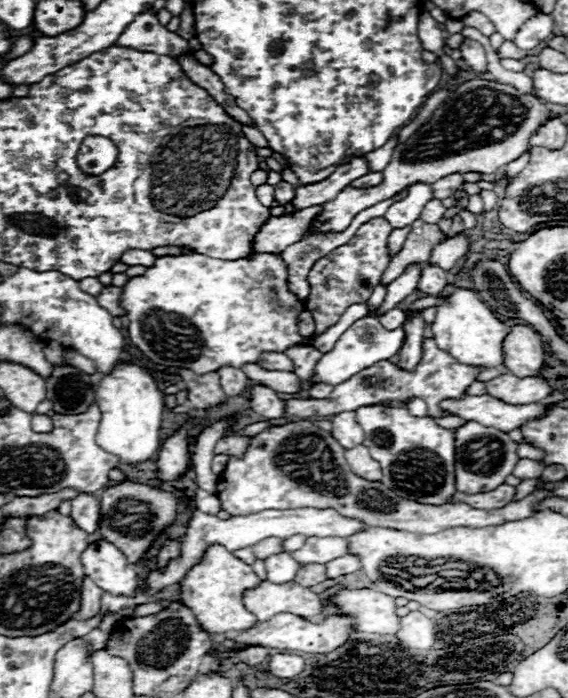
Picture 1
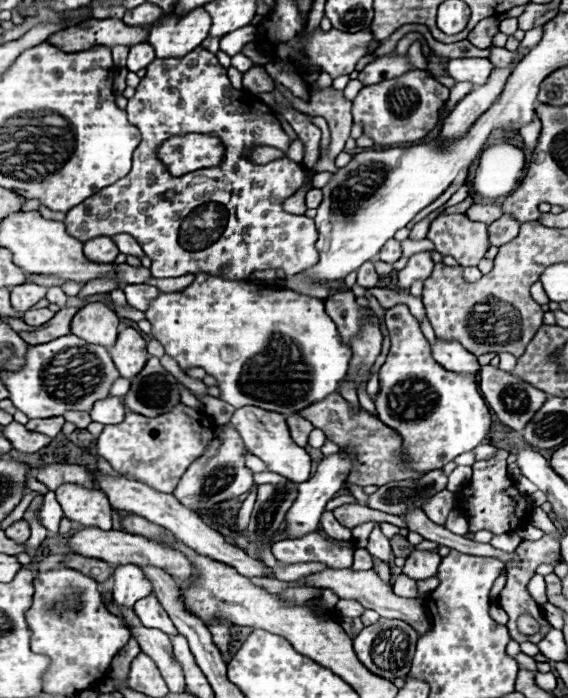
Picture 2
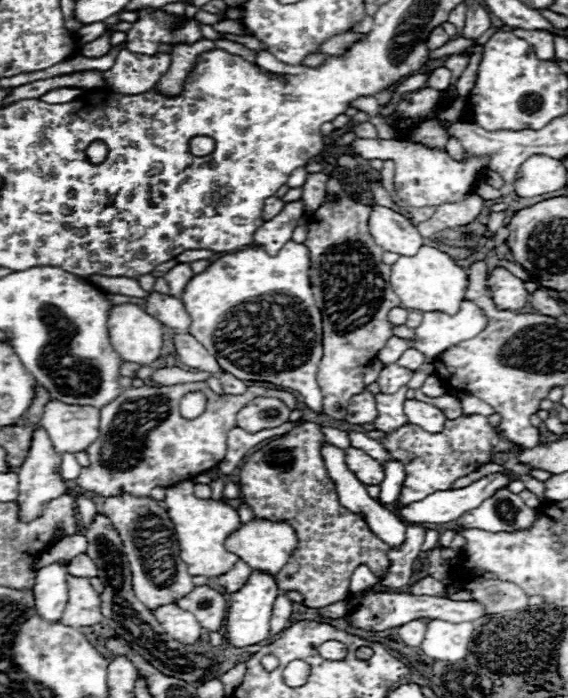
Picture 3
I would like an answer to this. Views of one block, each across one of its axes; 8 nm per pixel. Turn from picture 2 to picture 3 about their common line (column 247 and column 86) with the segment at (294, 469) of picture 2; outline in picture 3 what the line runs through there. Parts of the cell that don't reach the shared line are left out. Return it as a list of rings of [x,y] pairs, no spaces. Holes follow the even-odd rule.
[[[50,400],[50,404],[44,406],[40,424],[46,428],[56,452],[64,454],[86,450],[98,436],[98,420],[98,408],[72,408]]]

